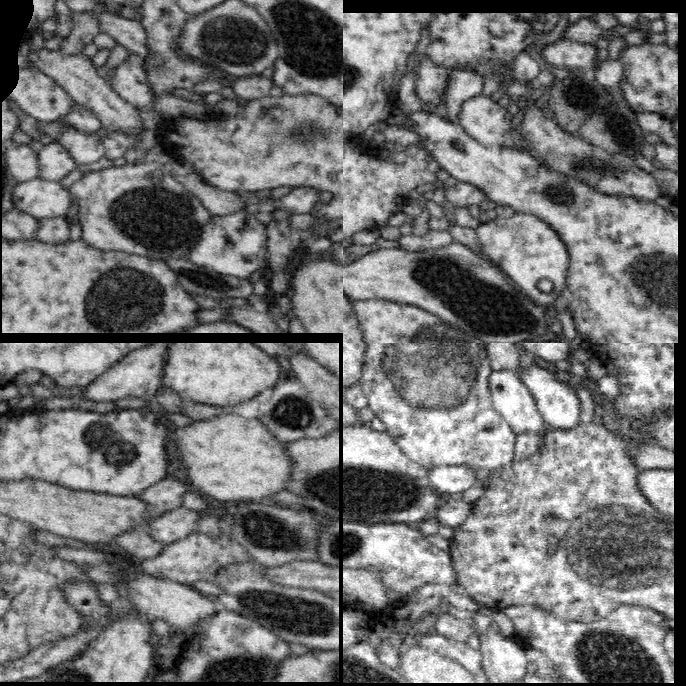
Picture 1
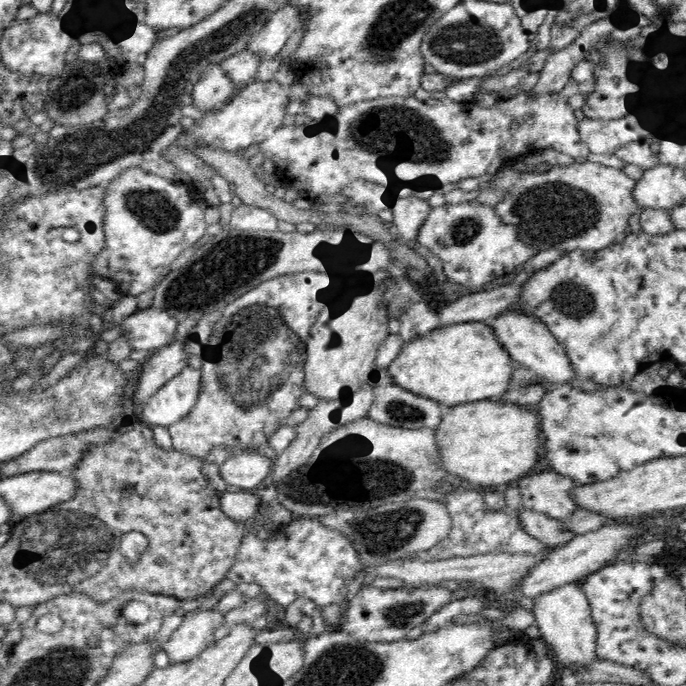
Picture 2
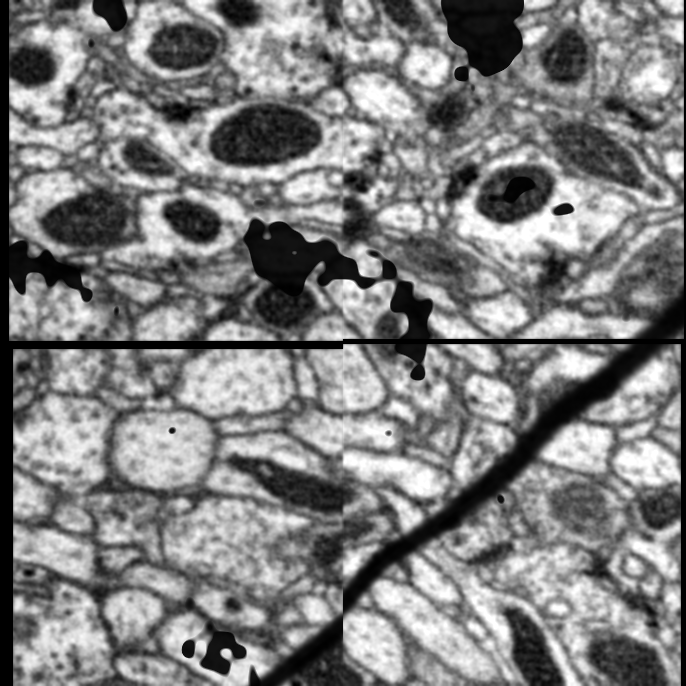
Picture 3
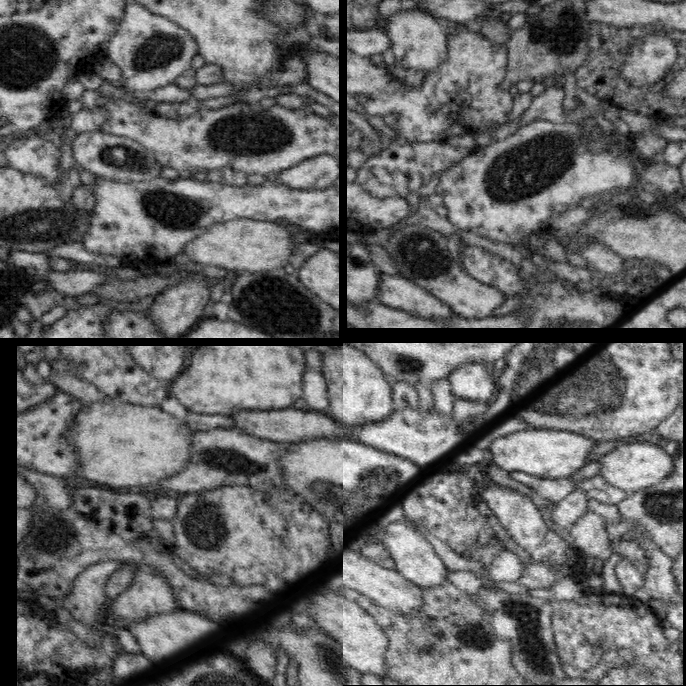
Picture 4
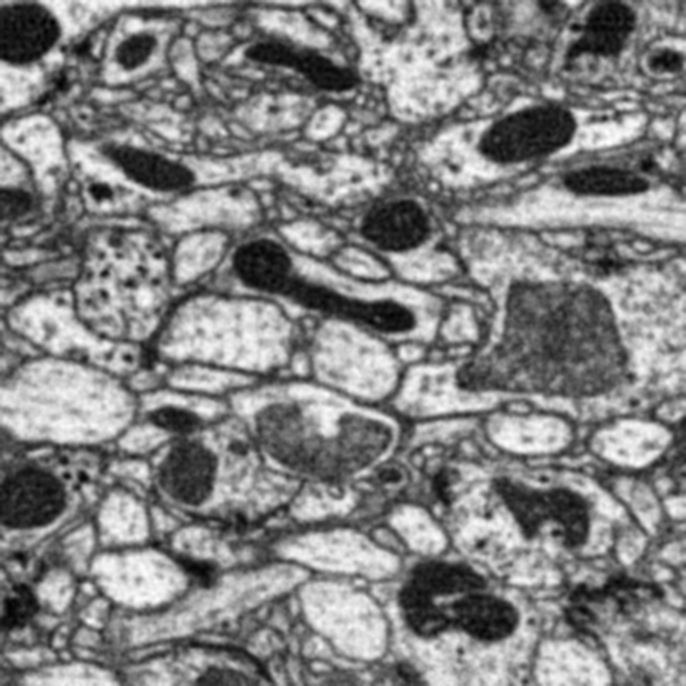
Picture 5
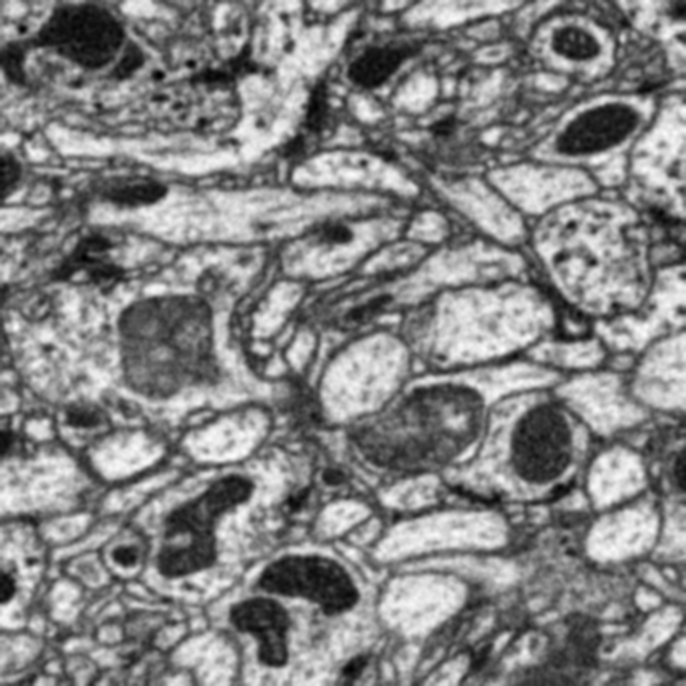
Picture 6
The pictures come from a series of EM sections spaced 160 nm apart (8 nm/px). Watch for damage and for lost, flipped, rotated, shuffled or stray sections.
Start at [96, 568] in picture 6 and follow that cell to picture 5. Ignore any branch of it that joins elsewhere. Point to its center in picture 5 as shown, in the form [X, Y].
[681, 552]

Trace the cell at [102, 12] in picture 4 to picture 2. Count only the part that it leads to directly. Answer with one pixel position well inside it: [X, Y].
[619, 73]

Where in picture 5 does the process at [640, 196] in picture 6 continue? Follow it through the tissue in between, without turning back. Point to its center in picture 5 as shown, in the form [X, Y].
[36, 137]

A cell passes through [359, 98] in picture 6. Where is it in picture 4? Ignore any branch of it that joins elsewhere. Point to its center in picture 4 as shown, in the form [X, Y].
[320, 172]

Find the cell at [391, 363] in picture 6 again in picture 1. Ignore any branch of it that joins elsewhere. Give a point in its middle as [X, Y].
[329, 299]

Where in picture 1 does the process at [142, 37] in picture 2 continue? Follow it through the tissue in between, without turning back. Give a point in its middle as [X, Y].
[569, 54]

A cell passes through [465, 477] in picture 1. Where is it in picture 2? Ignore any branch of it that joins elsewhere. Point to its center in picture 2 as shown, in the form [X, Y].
[246, 470]

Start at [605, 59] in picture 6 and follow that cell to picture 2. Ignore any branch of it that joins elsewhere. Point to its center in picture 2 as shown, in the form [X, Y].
[476, 38]

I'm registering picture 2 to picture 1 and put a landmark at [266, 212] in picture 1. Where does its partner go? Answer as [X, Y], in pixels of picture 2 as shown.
[422, 211]

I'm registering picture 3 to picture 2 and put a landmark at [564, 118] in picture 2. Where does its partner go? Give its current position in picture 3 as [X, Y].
[100, 122]

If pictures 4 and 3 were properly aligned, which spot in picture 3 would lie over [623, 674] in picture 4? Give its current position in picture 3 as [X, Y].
[619, 676]

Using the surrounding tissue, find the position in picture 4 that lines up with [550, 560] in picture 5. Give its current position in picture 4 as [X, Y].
[529, 579]

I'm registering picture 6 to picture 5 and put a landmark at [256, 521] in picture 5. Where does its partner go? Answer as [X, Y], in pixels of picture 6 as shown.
[478, 510]

